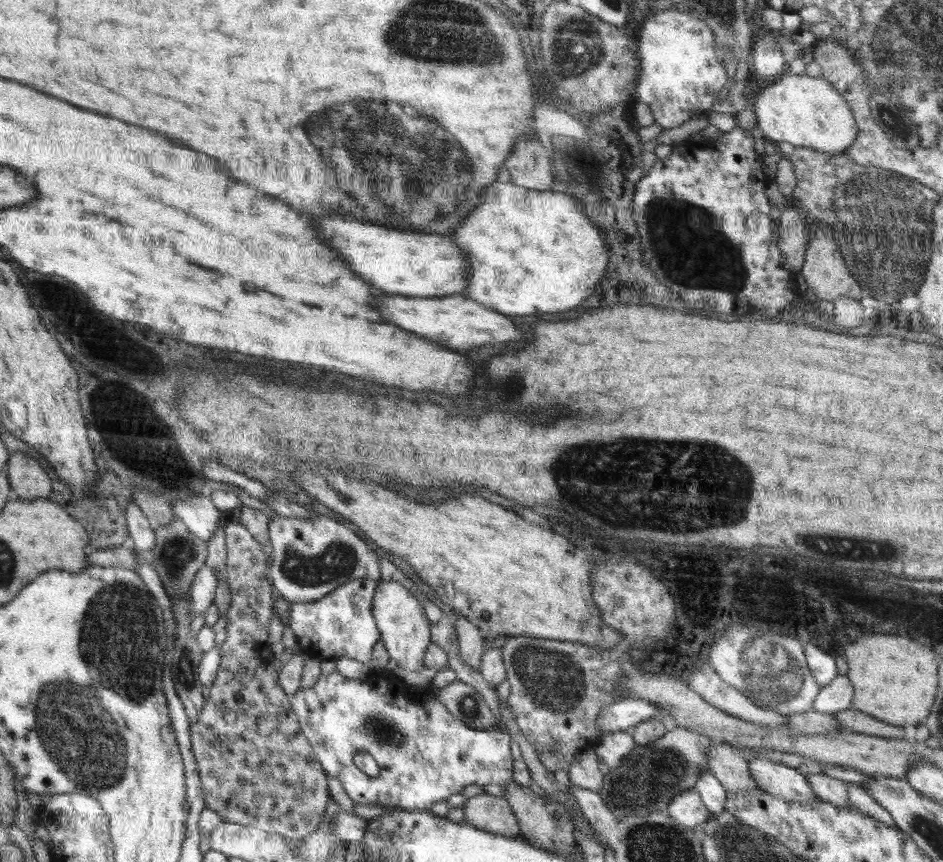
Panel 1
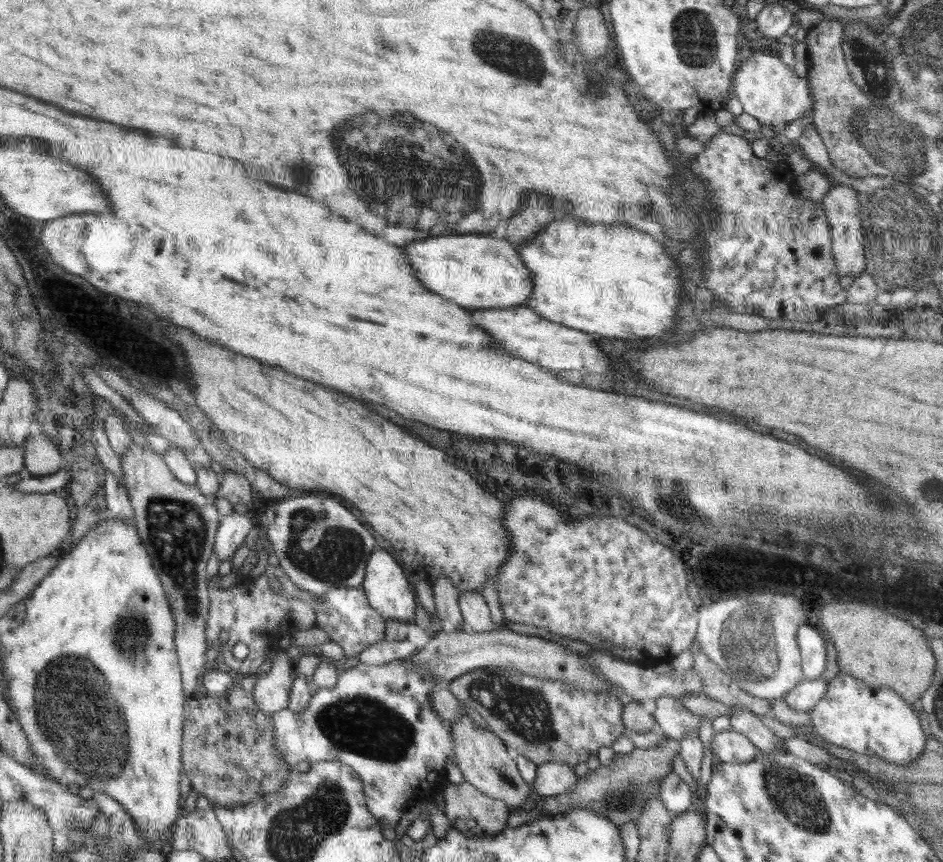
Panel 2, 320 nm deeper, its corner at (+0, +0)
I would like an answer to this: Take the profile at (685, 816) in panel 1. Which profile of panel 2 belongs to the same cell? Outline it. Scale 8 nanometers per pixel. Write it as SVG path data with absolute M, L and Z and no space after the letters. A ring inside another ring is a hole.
M673 771L663 778L659 797L672 816L682 814L696 804L688 784Z

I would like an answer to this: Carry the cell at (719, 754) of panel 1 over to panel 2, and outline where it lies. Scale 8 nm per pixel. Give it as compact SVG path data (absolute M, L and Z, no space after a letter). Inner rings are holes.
M662 696L656 700L656 709L653 717L656 727L660 729L667 738L681 740L688 731L696 731L700 728L700 717L685 710L683 704L674 697Z

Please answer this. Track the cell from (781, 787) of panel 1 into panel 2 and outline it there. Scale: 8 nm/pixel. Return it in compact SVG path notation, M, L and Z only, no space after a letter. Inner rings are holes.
M724 728L722 732L715 732L710 742L714 761L722 763L747 763L758 752L747 736L730 728Z

